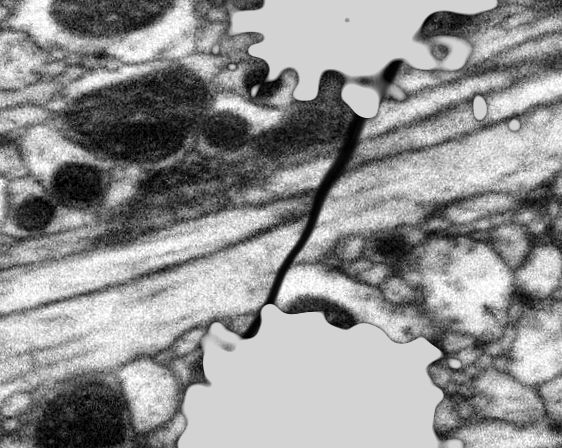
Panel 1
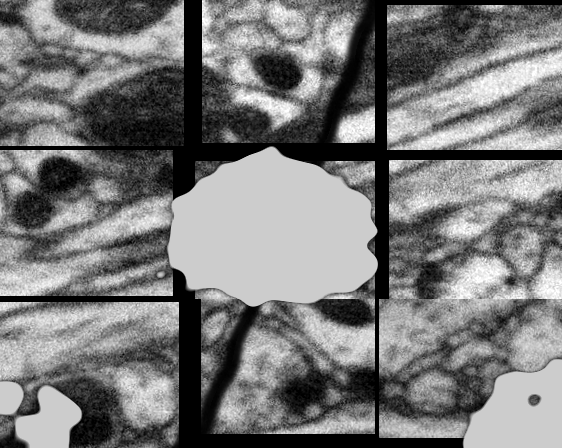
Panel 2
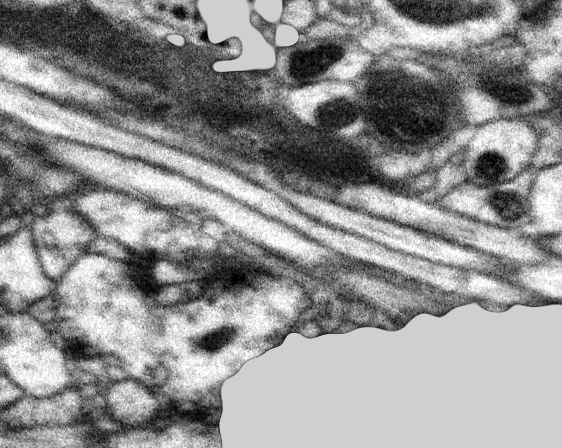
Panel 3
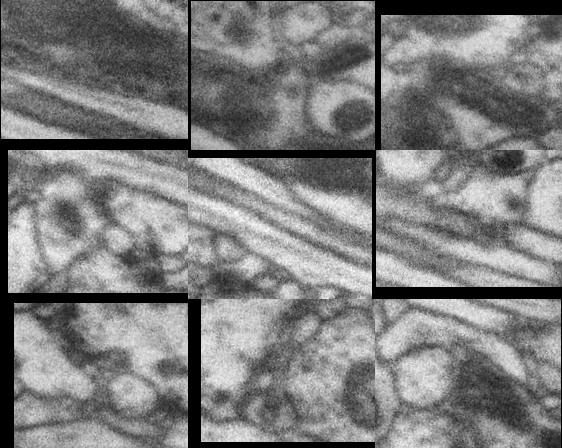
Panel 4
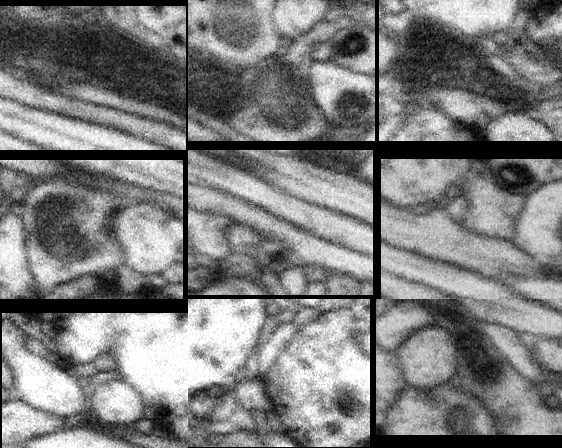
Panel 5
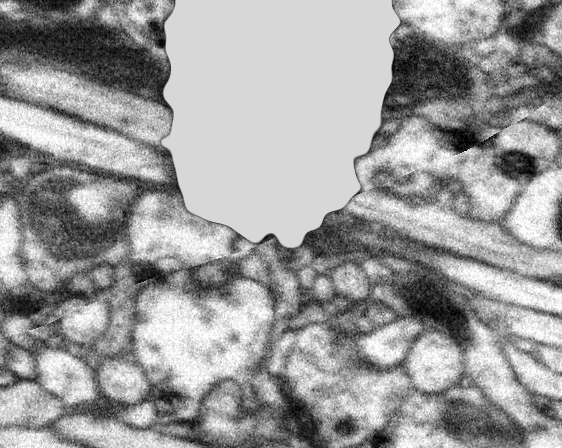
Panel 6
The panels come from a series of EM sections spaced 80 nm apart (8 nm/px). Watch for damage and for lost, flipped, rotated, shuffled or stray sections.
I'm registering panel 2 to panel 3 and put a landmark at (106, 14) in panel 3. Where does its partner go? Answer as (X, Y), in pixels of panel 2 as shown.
(438, 15)

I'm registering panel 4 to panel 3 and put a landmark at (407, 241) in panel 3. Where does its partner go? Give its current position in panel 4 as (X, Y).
(417, 234)

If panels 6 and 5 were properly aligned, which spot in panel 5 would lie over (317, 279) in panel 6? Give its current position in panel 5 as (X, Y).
(307, 279)

